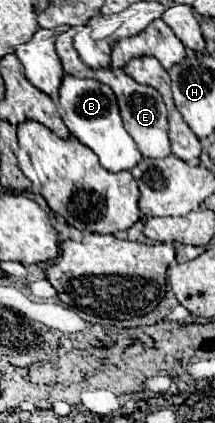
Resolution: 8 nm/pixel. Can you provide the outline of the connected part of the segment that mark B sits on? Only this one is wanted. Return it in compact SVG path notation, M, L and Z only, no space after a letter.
M64 76L60 86L60 108L66 114L66 126L74 138L78 138L82 144L86 144L98 158L100 164L108 172L122 172L132 170L140 160L142 154L132 140L132 136L124 130L118 104L114 98L114 92L90 78L76 78L76 76Z

